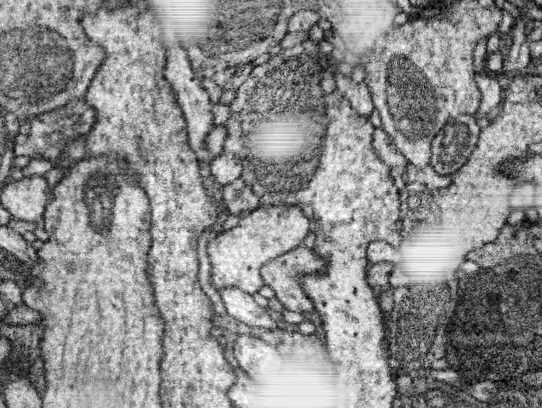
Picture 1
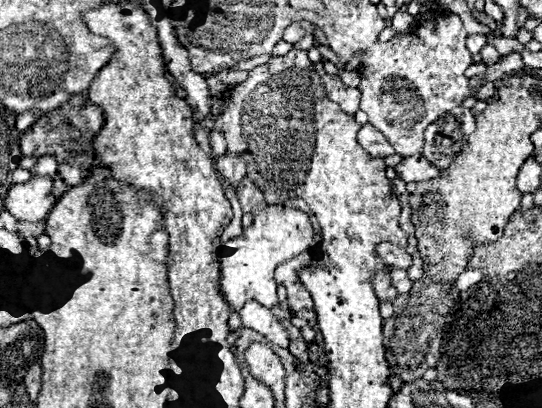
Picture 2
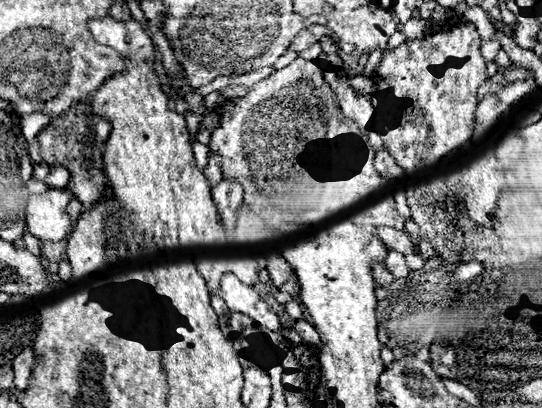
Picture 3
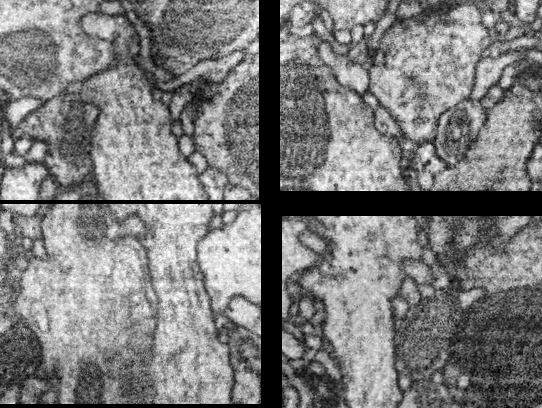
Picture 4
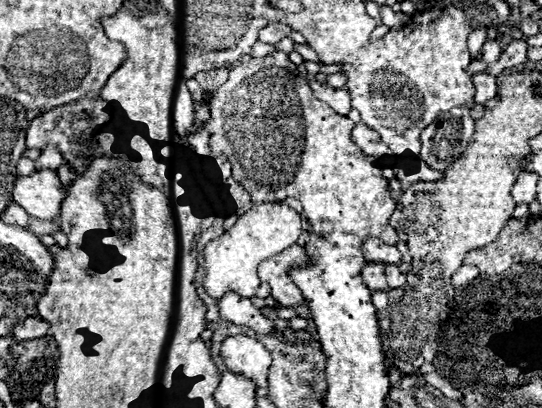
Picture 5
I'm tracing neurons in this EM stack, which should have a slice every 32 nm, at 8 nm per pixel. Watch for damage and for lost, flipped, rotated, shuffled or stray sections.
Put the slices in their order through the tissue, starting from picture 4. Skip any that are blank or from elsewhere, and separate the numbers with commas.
4, 3, 2, 5, 1

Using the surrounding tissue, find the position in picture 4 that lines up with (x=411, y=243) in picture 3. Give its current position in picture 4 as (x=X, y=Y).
(x=424, y=270)

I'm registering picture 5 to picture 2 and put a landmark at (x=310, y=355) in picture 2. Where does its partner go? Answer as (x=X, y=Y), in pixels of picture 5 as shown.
(x=302, y=344)

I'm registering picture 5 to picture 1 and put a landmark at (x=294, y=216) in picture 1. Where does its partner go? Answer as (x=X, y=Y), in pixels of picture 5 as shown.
(x=285, y=212)

